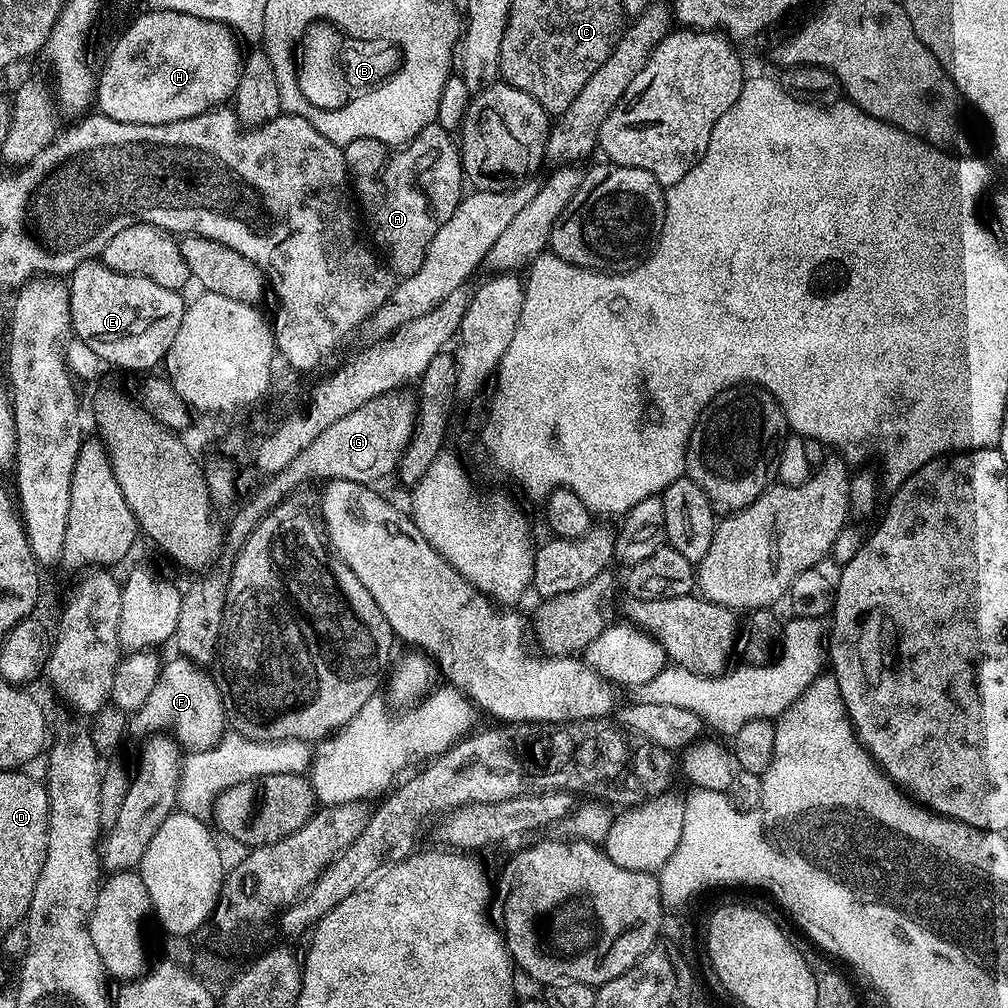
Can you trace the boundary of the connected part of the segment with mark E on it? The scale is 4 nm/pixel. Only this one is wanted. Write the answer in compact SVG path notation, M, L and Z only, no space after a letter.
M93 258L91 260L83 260L83 262L80 263L80 265L70 273L70 283L68 284L68 297L70 298L70 314L72 315L72 330L75 339L81 340L82 342L86 342L86 346L90 346L90 350L94 350L94 354L98 354L98 358L105 365L108 363L113 364L113 366L116 368L129 368L129 370L132 372L145 371L144 373L147 373L149 370L152 370L147 370L147 368L152 368L155 366L155 364L159 365L161 361L163 361L164 357L168 355L170 346L174 346L174 338L178 334L178 326L182 326L182 318L184 317L184 309L186 307L186 300L183 300L183 298L180 297L180 295L181 293L177 291L177 289L167 288L166 286L158 286L158 282L154 282L150 278L142 278L141 276L131 276L130 274L126 274L125 272L119 272L118 270L110 270L110 266L106 266L99 259Z

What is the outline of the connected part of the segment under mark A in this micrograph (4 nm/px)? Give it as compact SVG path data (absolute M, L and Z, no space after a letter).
M434 123L426 126L411 142L395 150L374 138L358 138L343 145L344 161L359 211L360 208L364 211L368 228L372 231L371 243L378 249L383 263L387 264L397 277L403 278L419 270L434 234L438 234L440 227L452 217L465 195L466 177L462 152L457 141L455 144L452 140L455 139L449 132Z

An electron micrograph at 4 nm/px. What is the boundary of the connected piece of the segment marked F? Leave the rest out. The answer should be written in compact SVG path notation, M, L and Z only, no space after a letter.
M175 659L159 669L154 688L135 713L135 727L137 724L144 734L171 734L181 749L188 752L213 748L226 735L226 713L216 681L194 661Z

